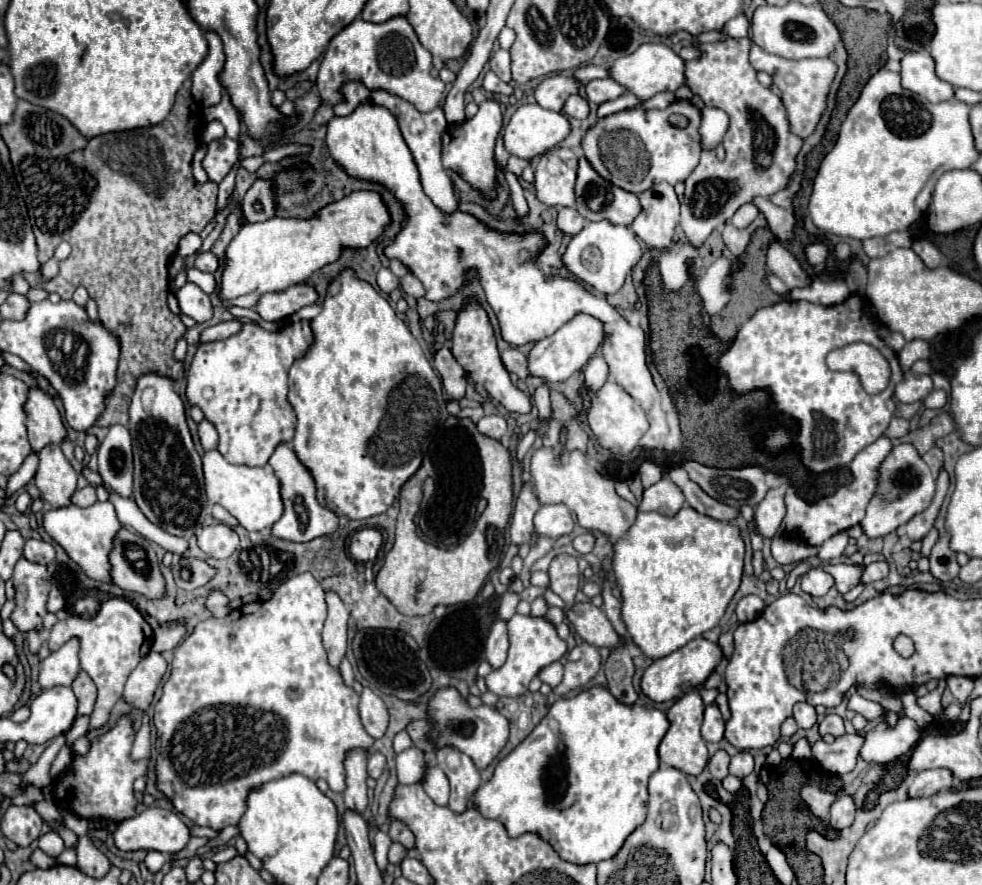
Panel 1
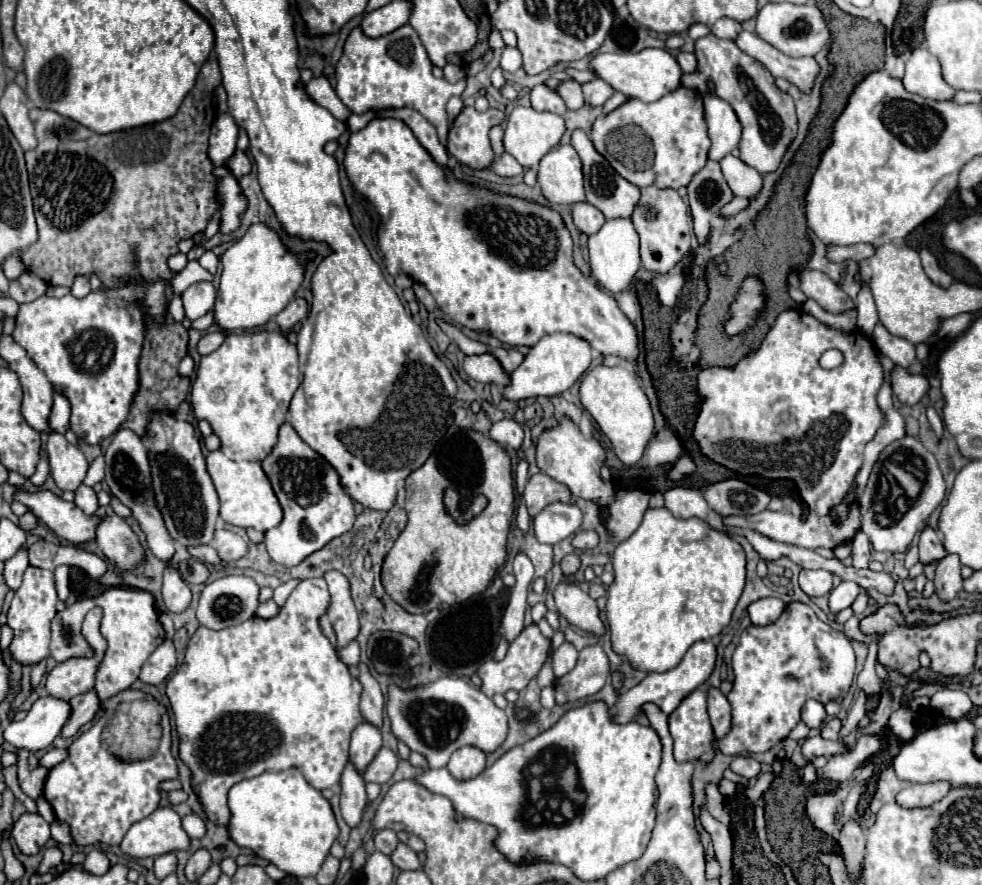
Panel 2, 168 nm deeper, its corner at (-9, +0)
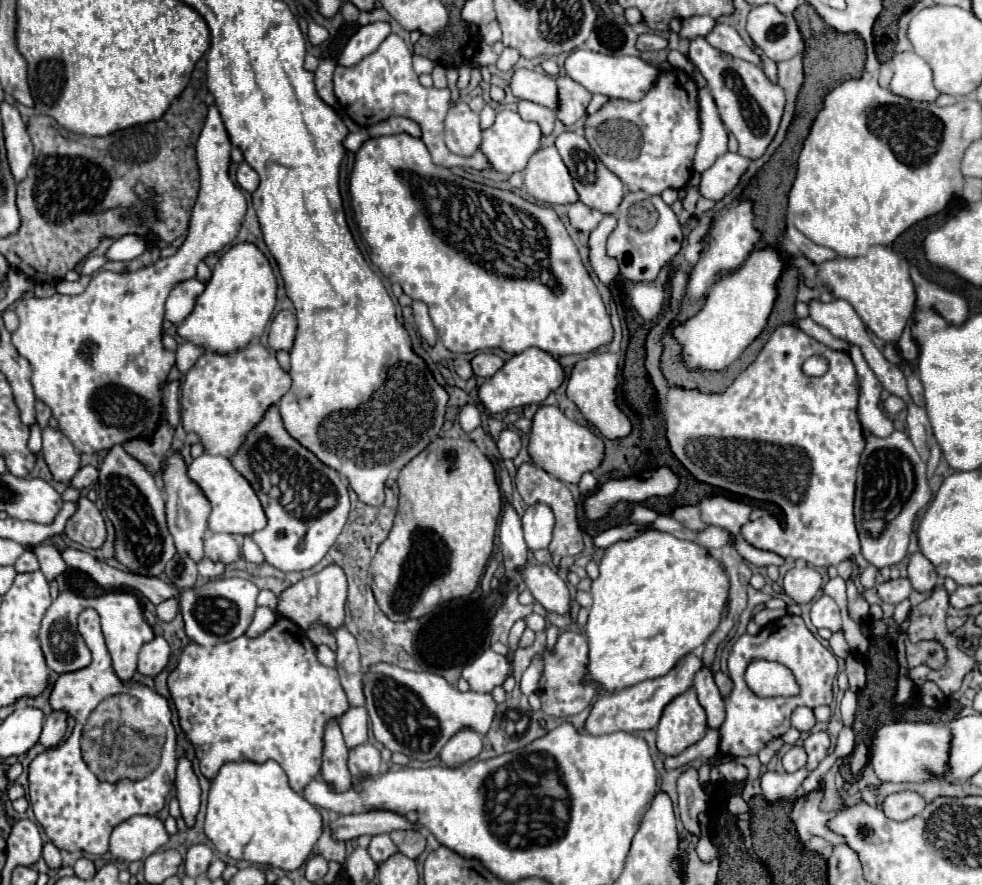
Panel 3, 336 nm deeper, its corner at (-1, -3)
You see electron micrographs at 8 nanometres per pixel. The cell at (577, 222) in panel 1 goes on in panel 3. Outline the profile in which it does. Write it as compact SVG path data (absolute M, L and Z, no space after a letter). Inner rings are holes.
M576 201L572 205L568 205L568 217L572 227L576 227L582 233L590 233L592 229L596 229L596 225L602 221L602 213L596 209L586 207L582 201Z

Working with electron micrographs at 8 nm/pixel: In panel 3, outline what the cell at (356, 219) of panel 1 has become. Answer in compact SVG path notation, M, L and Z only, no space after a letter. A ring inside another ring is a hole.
M238 243L228 249L206 283L206 289L198 295L192 313L176 325L176 333L194 345L202 345L220 355L228 355L248 347L262 337L266 323L272 317L276 305L276 277L268 259L252 243Z

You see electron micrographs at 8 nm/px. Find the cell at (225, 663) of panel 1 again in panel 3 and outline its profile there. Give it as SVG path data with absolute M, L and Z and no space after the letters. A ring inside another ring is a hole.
M278 619L256 639L244 635L236 641L214 645L212 649L190 643L170 673L168 687L180 715L180 727L194 745L200 771L208 779L212 779L212 773L216 773L224 761L244 761L244 757L248 757L248 761L272 759L284 769L290 787L298 793L308 781L320 775L320 753L324 747L320 745L320 737L324 737L328 717L340 717L340 713L348 709L348 699L344 697L344 689L340 689L336 669L318 663L316 647L306 639L304 631L288 619Z

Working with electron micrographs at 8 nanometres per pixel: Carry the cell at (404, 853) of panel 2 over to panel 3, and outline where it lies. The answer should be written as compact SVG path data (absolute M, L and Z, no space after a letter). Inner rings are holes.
M380 833L380 835L374 835L370 845L368 845L368 853L370 857L380 863L380 861L386 861L392 853L396 853L396 845L392 843L392 839L386 835L386 833Z

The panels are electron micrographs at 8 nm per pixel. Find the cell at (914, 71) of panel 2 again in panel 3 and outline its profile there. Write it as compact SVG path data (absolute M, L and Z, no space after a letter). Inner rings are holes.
M912 51L892 55L894 77L890 81L890 91L912 99L912 101L936 101L940 95L932 85L930 65Z

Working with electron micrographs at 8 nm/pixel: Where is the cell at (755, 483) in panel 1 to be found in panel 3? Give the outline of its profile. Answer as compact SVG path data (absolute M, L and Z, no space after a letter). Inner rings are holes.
M722 495L708 497L700 501L698 507L702 511L702 521L706 525L722 527L730 535L730 539L740 537L740 529L744 523L748 523L748 517L752 511L750 505L722 497Z

